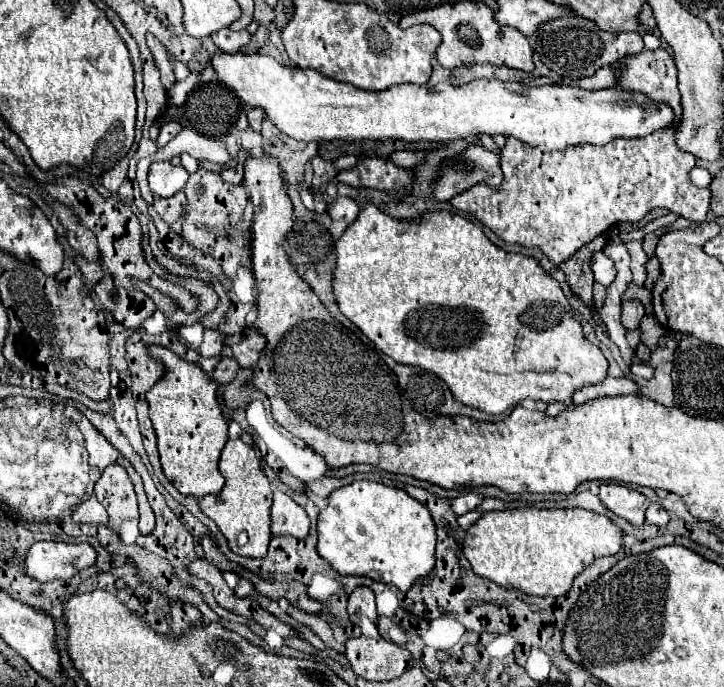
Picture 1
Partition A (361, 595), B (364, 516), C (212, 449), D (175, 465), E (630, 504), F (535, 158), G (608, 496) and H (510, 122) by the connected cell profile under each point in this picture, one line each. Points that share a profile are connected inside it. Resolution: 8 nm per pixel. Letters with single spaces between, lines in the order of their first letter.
A
B
C D
E G
F
H

